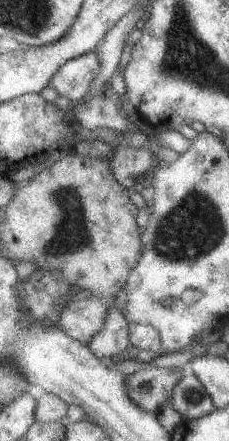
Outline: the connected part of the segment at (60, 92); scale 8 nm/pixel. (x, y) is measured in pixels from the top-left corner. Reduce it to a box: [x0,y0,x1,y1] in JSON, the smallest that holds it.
[45,52,97,102]

